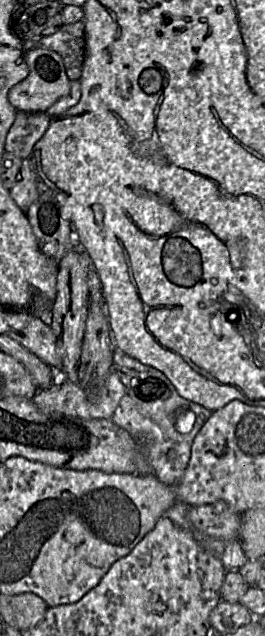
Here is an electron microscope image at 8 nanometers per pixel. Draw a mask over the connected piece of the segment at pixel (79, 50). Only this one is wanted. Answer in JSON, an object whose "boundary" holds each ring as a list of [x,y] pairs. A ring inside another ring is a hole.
{"boundary":[[[84,20],[63,24],[56,33],[41,37],[38,45],[57,52],[63,59],[68,79],[80,81],[85,60]]]}

